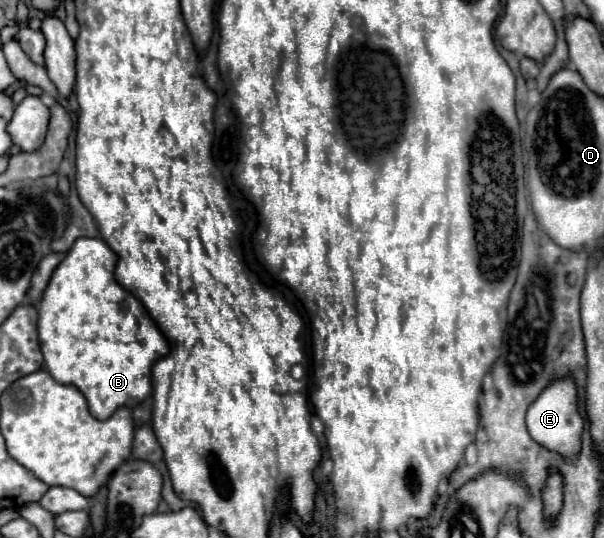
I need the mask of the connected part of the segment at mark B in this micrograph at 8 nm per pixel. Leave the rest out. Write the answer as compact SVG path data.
M78 239L72 249L66 253L66 257L62 259L62 263L56 267L44 295L42 295L42 301L38 305L38 337L40 337L40 347L42 347L42 353L44 353L44 363L46 363L46 369L50 371L50 375L54 375L54 379L62 385L74 385L78 391L82 391L82 395L86 397L88 401L88 407L90 407L90 413L96 417L96 419L108 419L118 407L124 407L126 403L128 405L134 405L134 403L140 403L144 401L150 393L152 393L152 367L154 363L158 363L162 357L166 357L170 353L170 345L166 343L166 337L162 335L162 331L158 329L158 325L150 319L150 315L146 315L146 309L142 307L142 303L130 295L130 291L126 291L124 287L120 287L114 279L114 263L118 261L118 257L114 255L114 251L108 247L108 243L104 239Z

